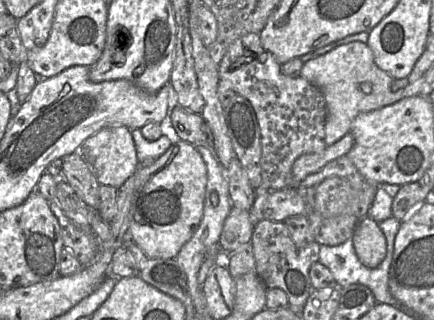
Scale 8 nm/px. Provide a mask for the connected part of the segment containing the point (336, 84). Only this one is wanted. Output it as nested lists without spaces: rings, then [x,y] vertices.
[[[362,42],[339,46],[305,62],[300,76],[316,86],[323,94],[326,103],[326,146],[334,144],[349,133],[351,123],[358,114],[391,105],[402,98],[414,95],[412,84],[398,91],[392,91],[391,86],[395,79],[376,65],[372,50],[367,43]]]

